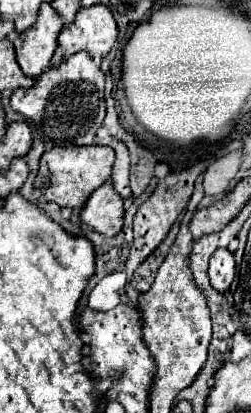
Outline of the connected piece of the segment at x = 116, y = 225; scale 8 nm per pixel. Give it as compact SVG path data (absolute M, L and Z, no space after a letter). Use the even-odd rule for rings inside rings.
M105 183L91 195L81 211L81 223L95 229L103 237L115 237L123 227L123 199Z

